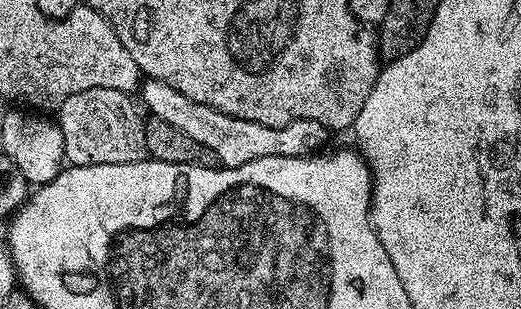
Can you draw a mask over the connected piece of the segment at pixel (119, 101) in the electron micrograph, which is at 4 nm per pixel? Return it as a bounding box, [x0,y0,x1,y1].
[55,87,149,165]

